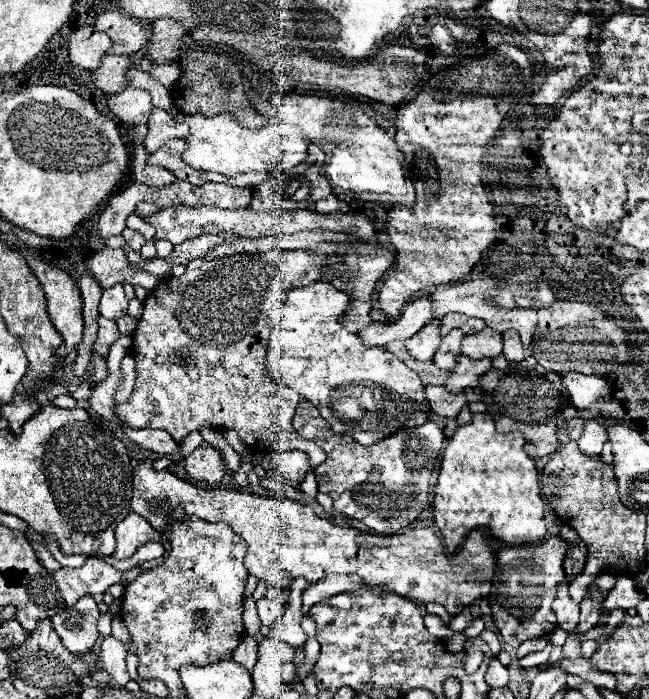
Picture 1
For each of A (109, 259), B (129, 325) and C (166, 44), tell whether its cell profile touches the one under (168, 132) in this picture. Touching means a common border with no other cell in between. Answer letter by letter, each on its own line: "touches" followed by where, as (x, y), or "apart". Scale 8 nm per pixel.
A: apart
B: apart
C: apart

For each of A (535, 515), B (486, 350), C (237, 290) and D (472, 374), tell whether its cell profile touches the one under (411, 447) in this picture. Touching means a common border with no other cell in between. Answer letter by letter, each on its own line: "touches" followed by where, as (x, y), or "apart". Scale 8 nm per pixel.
A: touches (440, 458)
B: apart
C: touches (306, 438)
D: apart

